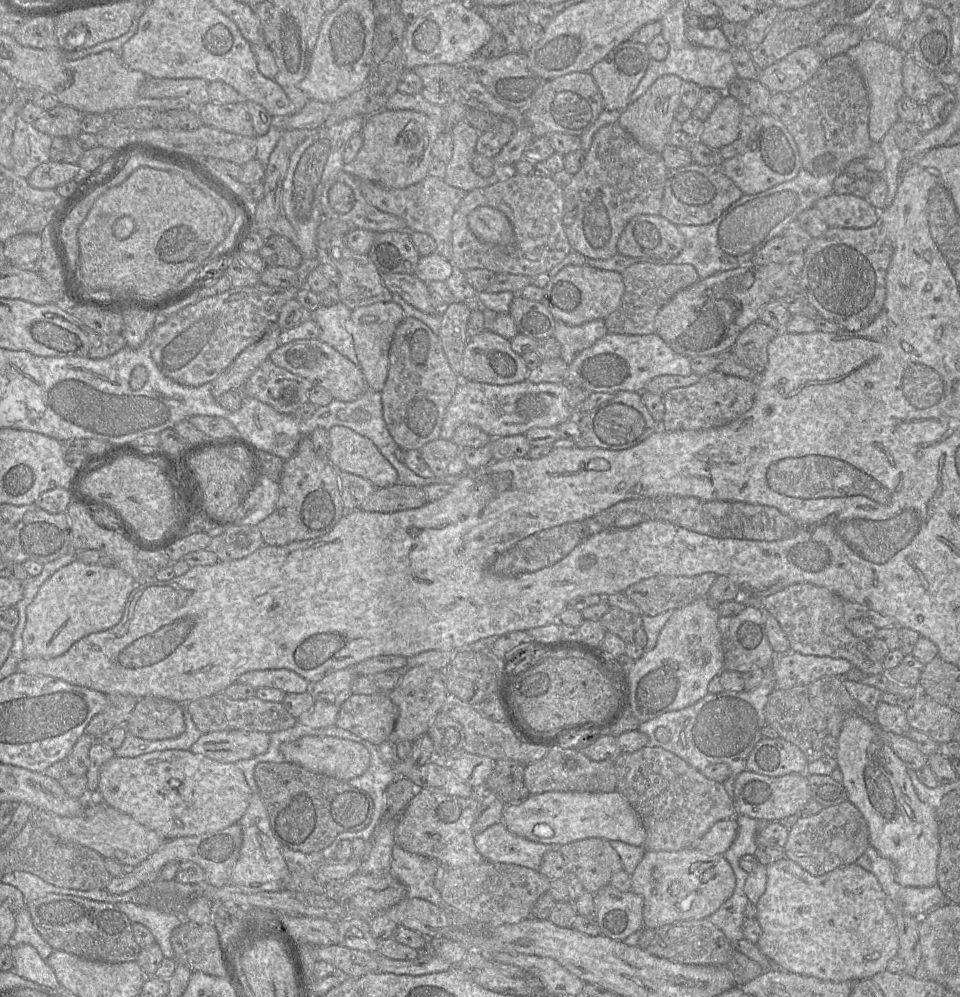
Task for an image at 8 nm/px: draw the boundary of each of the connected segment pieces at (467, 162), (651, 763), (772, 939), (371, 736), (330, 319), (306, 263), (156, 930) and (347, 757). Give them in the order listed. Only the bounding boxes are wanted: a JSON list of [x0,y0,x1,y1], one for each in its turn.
[[443,120,507,193],[614,746,736,851],[756,857,897,981],[335,693,398,748],[312,301,360,367],[151,253,323,387],[116,902,183,958],[280,736,370,782]]

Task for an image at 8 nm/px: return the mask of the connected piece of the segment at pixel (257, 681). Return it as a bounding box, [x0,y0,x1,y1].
[238,669,311,693]

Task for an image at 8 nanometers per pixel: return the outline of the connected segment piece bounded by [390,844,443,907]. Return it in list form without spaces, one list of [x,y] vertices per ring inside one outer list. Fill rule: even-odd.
[[[398,844],[393,846],[390,874],[405,886],[406,898],[420,898],[442,907],[441,892],[434,887],[434,877],[440,866],[435,859],[408,852]]]

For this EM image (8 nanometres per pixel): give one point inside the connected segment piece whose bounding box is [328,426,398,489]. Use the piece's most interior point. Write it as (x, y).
(350, 452)

